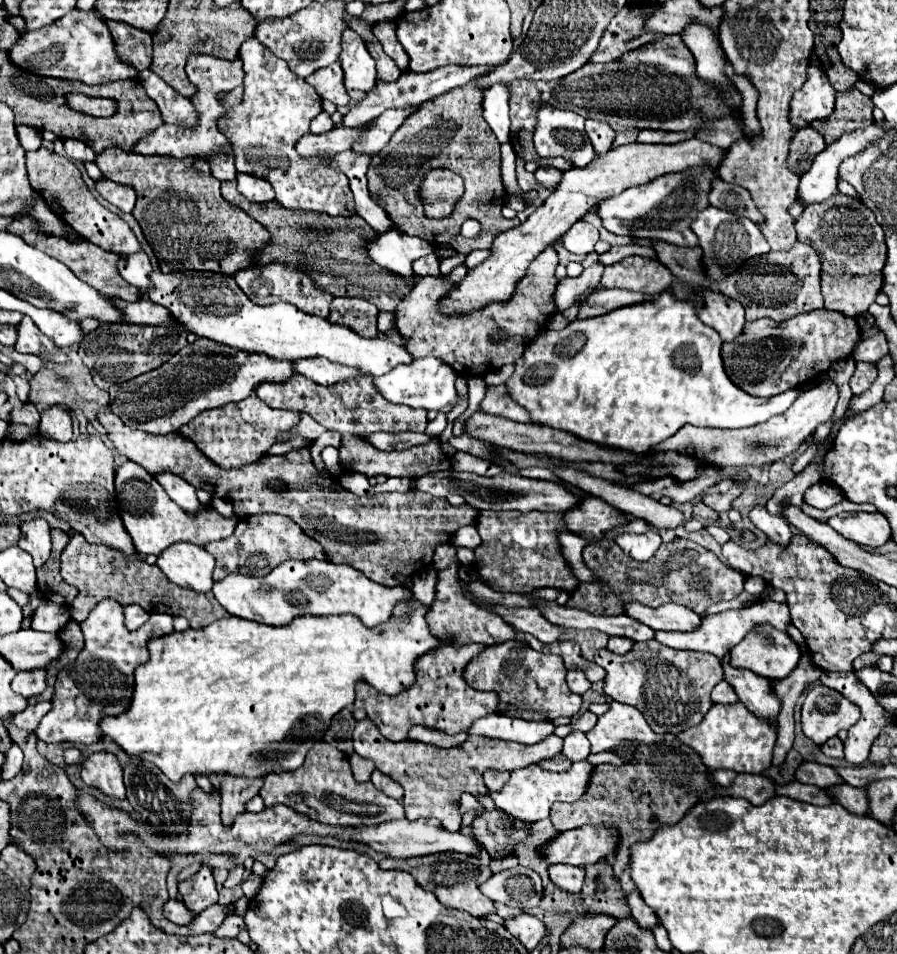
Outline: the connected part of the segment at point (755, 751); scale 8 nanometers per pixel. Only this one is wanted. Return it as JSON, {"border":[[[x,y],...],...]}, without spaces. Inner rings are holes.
{"border":[[[742,703],[730,707],[712,705],[712,713],[704,717],[704,723],[682,731],[674,737],[676,741],[692,747],[694,753],[702,757],[702,763],[710,769],[732,769],[736,773],[760,773],[772,763],[772,747],[776,743],[776,729],[770,721],[756,717]],[[714,709],[718,709],[714,713]]]}

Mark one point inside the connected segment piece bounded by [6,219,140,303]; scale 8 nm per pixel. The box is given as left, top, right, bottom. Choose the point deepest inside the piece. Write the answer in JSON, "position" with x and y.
{"position":[97,268]}

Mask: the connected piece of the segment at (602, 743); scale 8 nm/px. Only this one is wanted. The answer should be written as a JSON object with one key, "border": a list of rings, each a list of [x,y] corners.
{"border":[[[612,701],[610,709],[598,717],[598,723],[586,733],[592,745],[592,753],[616,751],[628,743],[652,745],[672,741],[672,735],[656,735],[646,719],[634,707]]]}

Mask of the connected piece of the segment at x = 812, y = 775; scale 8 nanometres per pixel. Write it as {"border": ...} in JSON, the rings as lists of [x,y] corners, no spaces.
{"border":[[[804,761],[794,777],[800,781],[800,783],[808,783],[808,785],[816,785],[816,787],[830,787],[830,785],[836,785],[836,783],[842,783],[842,779],[836,775],[836,771],[828,765],[820,765],[820,763],[814,763],[814,761]]]}

